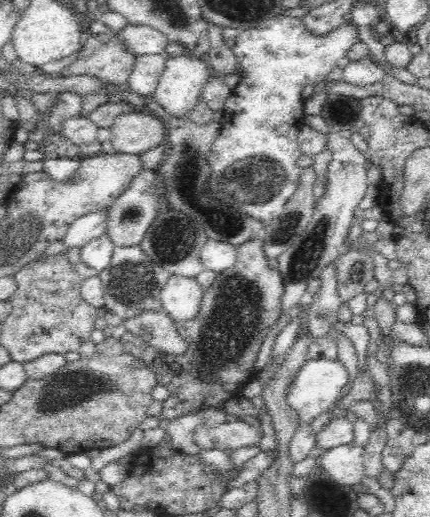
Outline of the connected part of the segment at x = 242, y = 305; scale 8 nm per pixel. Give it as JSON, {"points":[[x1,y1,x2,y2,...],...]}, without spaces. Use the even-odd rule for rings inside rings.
{"points":[[264,236,246,241,237,248,237,259,233,267,216,275,212,286,204,293,200,303,199,315,193,320,177,324,179,335,188,344,188,350,182,356,175,356,163,363,156,363,157,353,153,353,149,345,145,344,139,336,126,332,120,342,129,353,138,357,145,365,149,366,158,378,158,384,167,387,169,397,165,399,161,417,172,421,186,414,199,414,207,409,224,409,225,403,231,400,244,398,242,390,255,376,257,354,261,349,267,331,277,323,282,313,282,299,285,293,285,284,282,273,278,268,272,268,264,252],[171,361,179,363,182,372,178,376,171,376,169,365]]}

